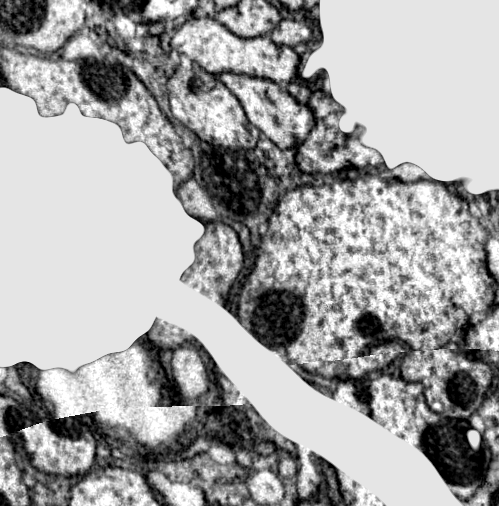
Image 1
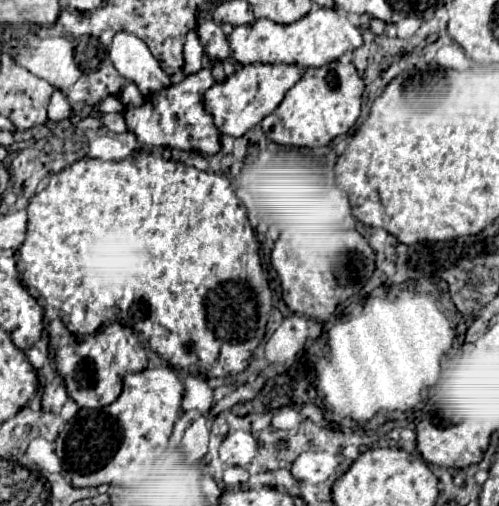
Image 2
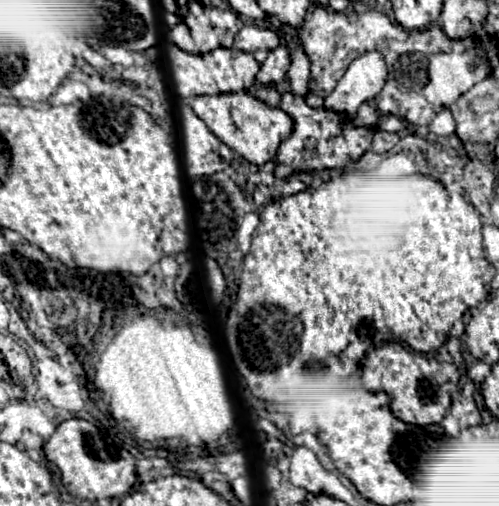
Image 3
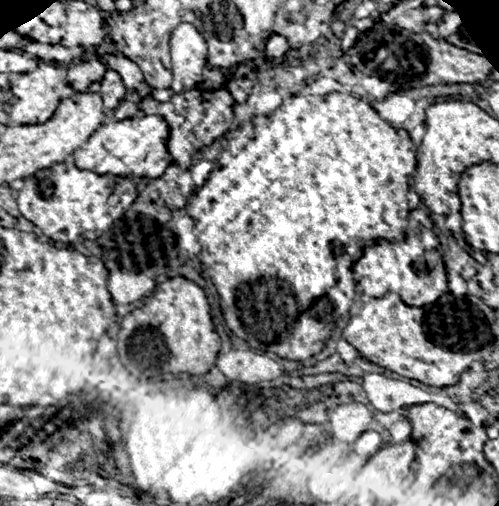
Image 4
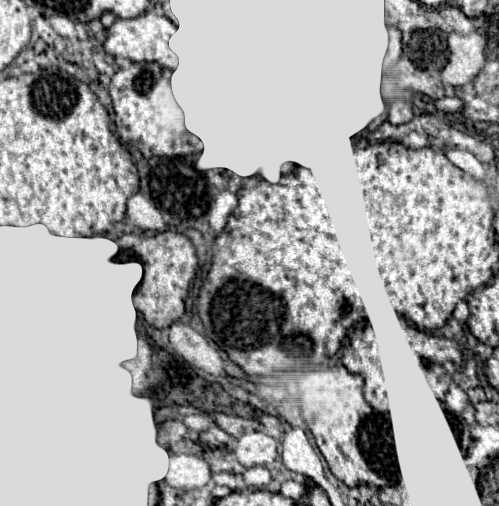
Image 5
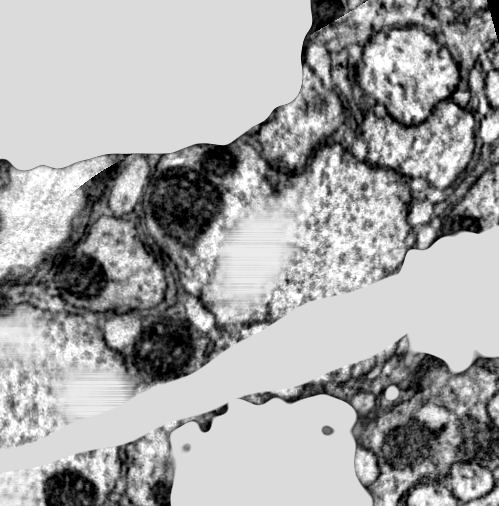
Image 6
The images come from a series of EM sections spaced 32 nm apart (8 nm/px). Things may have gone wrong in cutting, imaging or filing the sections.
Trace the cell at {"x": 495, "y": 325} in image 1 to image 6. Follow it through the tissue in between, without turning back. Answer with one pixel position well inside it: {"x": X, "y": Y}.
{"x": 438, "y": 148}

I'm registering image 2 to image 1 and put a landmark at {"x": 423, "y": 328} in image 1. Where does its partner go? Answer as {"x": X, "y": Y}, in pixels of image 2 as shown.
{"x": 85, "y": 307}

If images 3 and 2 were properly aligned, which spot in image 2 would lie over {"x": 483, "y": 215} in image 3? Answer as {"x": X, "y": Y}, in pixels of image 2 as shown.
{"x": 25, "y": 201}

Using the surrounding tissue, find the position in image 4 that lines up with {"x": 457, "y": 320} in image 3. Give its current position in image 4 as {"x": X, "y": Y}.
{"x": 407, "y": 192}

